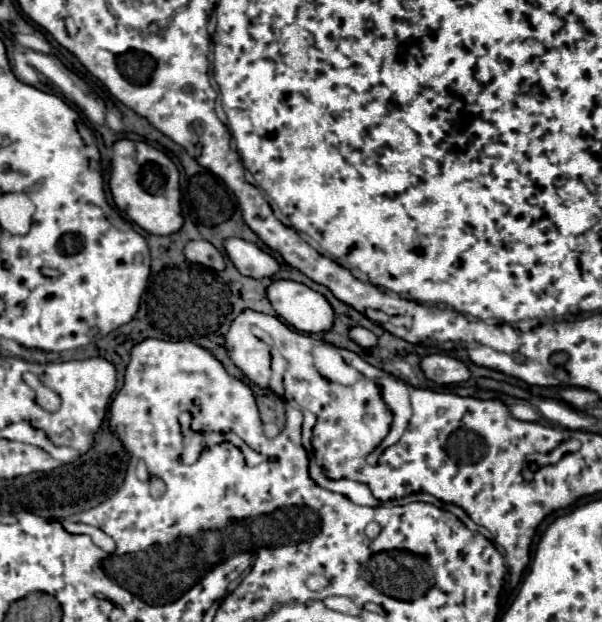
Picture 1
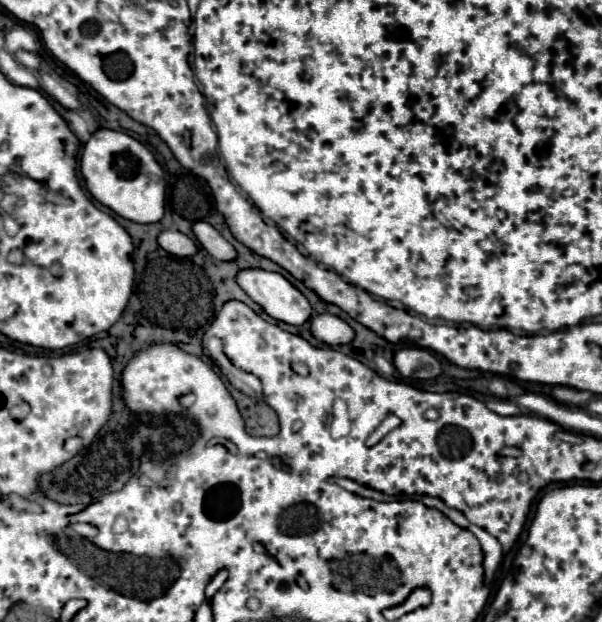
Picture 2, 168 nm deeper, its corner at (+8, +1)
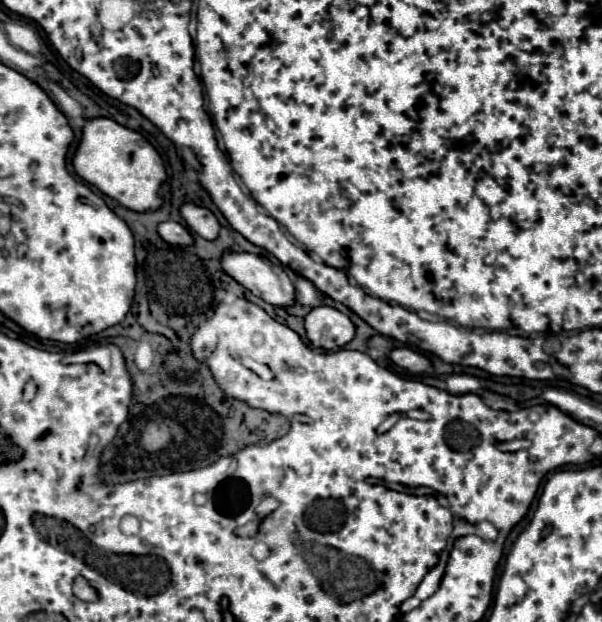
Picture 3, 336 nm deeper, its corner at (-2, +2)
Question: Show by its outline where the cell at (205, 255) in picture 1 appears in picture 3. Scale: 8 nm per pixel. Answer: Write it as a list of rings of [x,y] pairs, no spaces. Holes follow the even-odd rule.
[[[172,220],[160,222],[160,224],[158,224],[158,234],[160,234],[168,244],[190,244],[190,240],[192,240],[188,228],[184,228],[182,224],[172,222]]]

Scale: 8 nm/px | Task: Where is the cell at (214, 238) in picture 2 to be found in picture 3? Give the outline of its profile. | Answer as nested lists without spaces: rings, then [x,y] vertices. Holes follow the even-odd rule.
[[[184,202],[180,206],[180,216],[186,220],[188,228],[198,236],[206,240],[214,240],[218,236],[218,228],[220,228],[218,220],[208,208],[196,206],[194,202]]]

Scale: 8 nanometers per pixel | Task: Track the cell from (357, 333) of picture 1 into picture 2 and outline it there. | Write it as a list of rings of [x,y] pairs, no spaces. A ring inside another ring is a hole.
[[[330,313],[312,317],[310,325],[312,325],[310,327],[312,335],[318,337],[320,341],[326,341],[328,345],[344,345],[354,339],[352,327],[346,321],[342,321],[340,317],[334,317]]]

